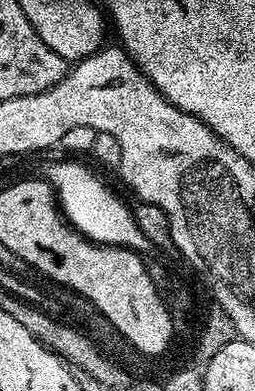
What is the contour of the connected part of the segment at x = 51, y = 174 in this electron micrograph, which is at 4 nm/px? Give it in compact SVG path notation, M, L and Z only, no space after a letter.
M71 162L75 163L47 163L36 171L24 174L22 178L26 183L43 183L43 187L47 187L47 195L51 195L51 207L55 207L59 223L63 223L71 235L79 235L83 243L91 247L104 247L108 251L123 251L146 260L147 251L152 250L152 245L145 233L137 229L128 204L123 204L102 178L99 177L99 180L89 168L82 167L79 164L82 162Z

